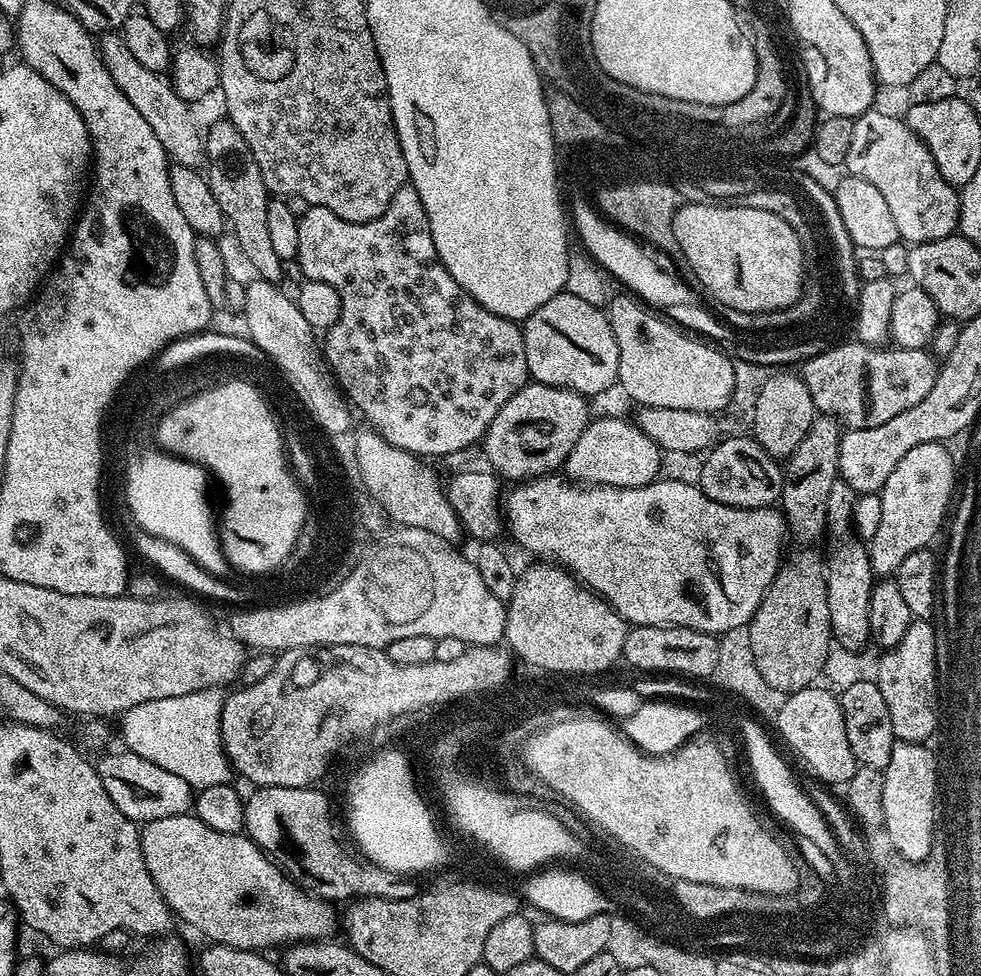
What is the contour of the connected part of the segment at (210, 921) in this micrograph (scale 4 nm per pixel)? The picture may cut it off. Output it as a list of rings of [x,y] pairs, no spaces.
[[[194,814],[175,816],[174,818],[158,818],[149,820],[143,825],[140,833],[140,845],[142,846],[142,858],[146,858],[146,870],[150,870],[150,878],[154,878],[154,886],[162,894],[162,898],[168,903],[168,908],[177,921],[185,920],[196,932],[205,936],[205,941],[213,944],[225,944],[234,946],[238,950],[250,950],[251,952],[264,952],[268,948],[283,949],[290,944],[302,944],[305,940],[326,940],[333,935],[332,931],[338,928],[338,912],[331,903],[305,892],[295,880],[289,878],[284,869],[272,859],[268,853],[263,852],[246,834],[218,834],[218,830],[210,830],[206,822],[202,822]]]

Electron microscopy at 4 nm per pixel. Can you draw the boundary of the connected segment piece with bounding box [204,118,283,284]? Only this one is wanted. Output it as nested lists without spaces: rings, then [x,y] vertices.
[[[226,118],[214,123],[205,131],[205,163],[208,185],[211,193],[218,201],[224,214],[231,235],[235,237],[242,253],[251,261],[258,278],[278,284],[283,281],[282,263],[271,245],[270,234],[267,232],[268,202],[270,193],[265,186],[258,164],[254,162],[250,148],[242,134]]]

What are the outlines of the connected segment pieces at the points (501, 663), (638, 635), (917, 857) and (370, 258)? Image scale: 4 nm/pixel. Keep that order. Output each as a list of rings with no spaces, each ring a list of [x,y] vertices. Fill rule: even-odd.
[[[326,644],[318,648],[290,648],[276,656],[266,678],[254,682],[254,686],[237,687],[237,692],[225,699],[220,719],[224,752],[232,763],[233,773],[256,788],[310,788],[321,783],[319,780],[330,769],[337,748],[363,736],[380,720],[395,716],[401,709],[421,708],[472,689],[507,684],[511,663],[509,653],[500,646],[472,646],[462,658],[450,662],[431,660],[422,666],[398,666],[390,662],[387,651],[366,646]]]
[[[676,625],[642,627],[629,629],[621,652],[624,662],[646,674],[677,674],[694,678],[713,677],[719,656],[719,639],[712,634],[691,631]]]
[[[897,740],[894,750],[890,750],[890,762],[883,768],[884,785],[882,786],[882,810],[884,811],[884,826],[887,837],[893,840],[901,840],[901,851],[899,855],[903,859],[913,862],[926,860],[930,856],[928,848],[928,838],[931,836],[932,825],[932,797],[933,787],[940,782],[940,774],[938,771],[937,753],[932,753],[928,749],[927,743],[915,744],[914,742],[906,742],[905,740]],[[900,824],[905,827],[900,830]]]
[[[411,182],[403,184],[390,198],[390,206],[376,220],[365,224],[355,225],[354,230],[338,214],[334,214],[325,208],[310,206],[306,215],[300,220],[298,226],[298,254],[296,259],[301,264],[304,272],[304,280],[314,282],[326,282],[326,286],[334,286],[342,298],[342,314],[338,314],[338,322],[330,326],[322,336],[322,355],[336,381],[340,391],[354,405],[355,411],[360,412],[369,420],[371,431],[377,432],[386,442],[398,446],[402,450],[412,452],[421,458],[433,458],[432,456],[452,456],[471,444],[479,445],[483,441],[490,422],[494,422],[494,414],[510,402],[510,398],[525,384],[530,377],[526,366],[526,346],[521,325],[515,320],[507,320],[490,310],[486,310],[476,301],[446,270],[446,266],[438,258],[434,238],[430,234],[430,222],[426,214],[426,206],[422,206],[422,198],[418,198],[418,190],[414,190]]]

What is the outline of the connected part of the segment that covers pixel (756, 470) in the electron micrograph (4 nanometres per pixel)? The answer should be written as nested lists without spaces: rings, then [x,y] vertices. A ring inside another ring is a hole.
[[[727,435],[703,460],[698,487],[714,502],[735,508],[767,508],[781,499],[784,482],[781,461],[771,456],[751,435]]]

